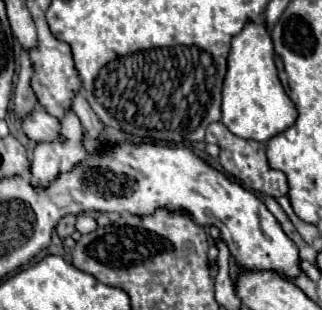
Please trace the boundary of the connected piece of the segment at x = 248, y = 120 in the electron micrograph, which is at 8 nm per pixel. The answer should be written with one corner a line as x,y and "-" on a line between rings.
248,20
244,30
232,40
222,88
222,122
238,138
250,138
258,142
266,142
296,122
296,106
278,80
274,44
264,22

